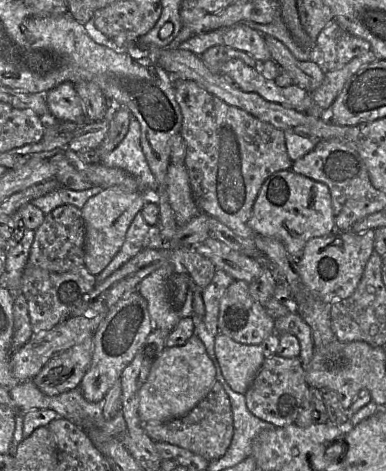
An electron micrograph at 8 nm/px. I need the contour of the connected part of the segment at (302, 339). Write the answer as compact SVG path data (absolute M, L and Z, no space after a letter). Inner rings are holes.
M291 310L287 315L274 320L275 333L278 335L292 334L298 338L301 347L299 359L304 366L308 365L315 350L311 327L295 310Z

